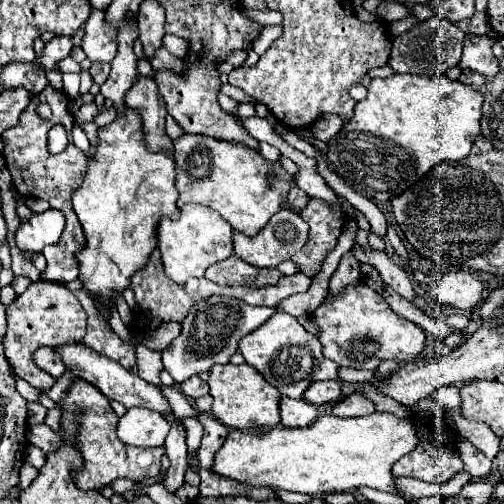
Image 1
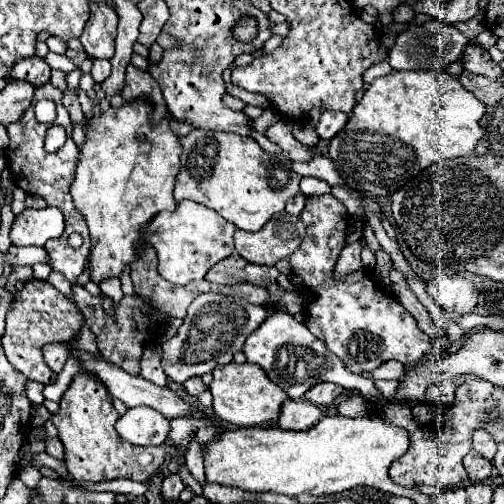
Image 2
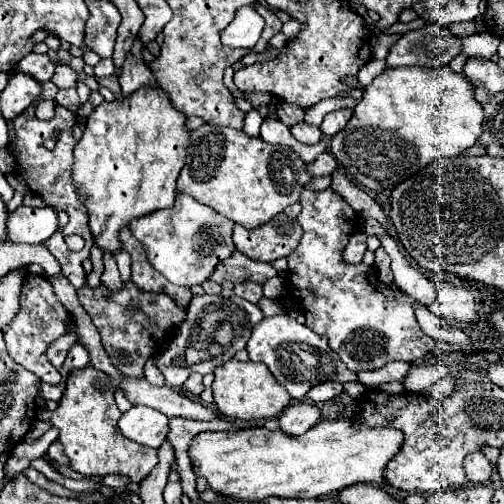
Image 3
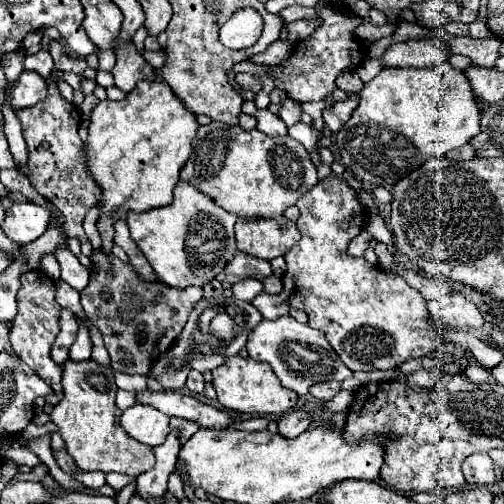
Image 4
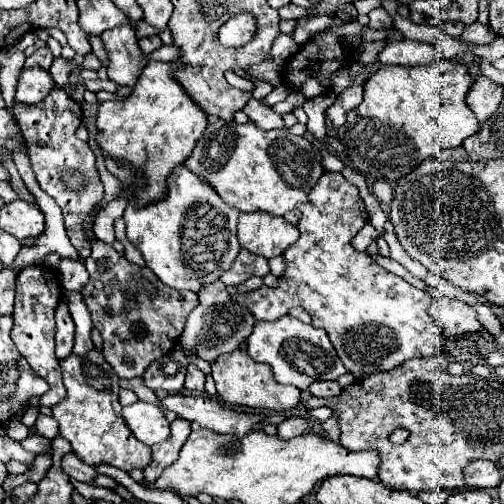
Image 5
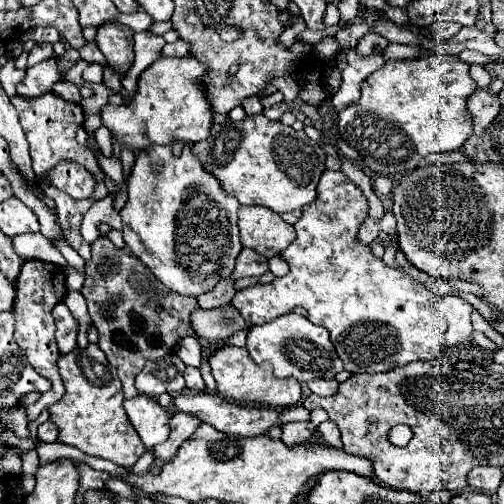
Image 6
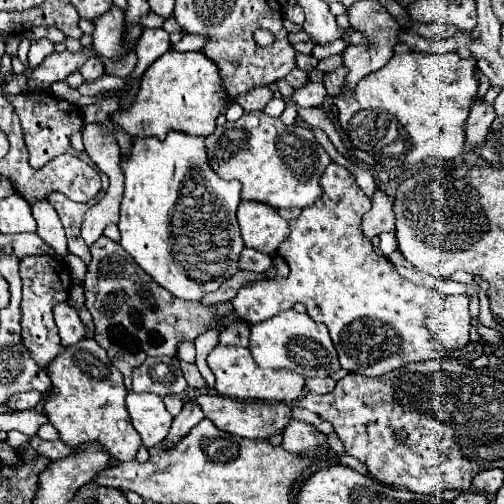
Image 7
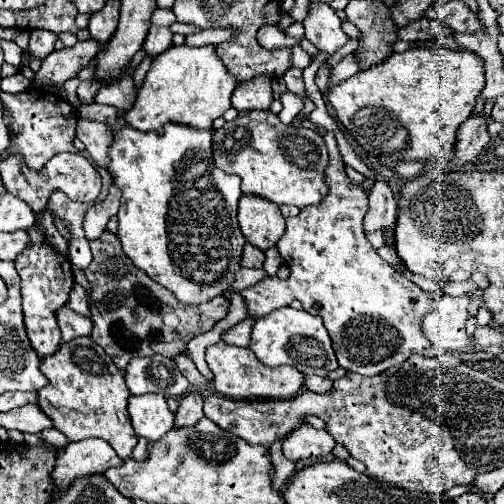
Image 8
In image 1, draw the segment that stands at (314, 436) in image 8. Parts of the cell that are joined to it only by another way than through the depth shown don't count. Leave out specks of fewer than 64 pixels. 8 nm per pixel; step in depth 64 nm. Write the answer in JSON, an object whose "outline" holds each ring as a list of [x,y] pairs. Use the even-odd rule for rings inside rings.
{"outline":[[[280,398],[280,418],[282,418],[282,426],[286,428],[304,428],[310,426],[316,420],[318,412],[316,406],[298,398]]]}

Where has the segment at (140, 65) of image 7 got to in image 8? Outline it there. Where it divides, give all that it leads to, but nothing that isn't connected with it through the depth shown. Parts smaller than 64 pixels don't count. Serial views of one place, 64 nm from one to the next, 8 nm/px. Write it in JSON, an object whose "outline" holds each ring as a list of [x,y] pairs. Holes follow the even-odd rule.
{"outline":[[[152,26],[142,44],[142,50],[146,52],[146,56],[156,58],[156,54],[162,54],[164,50],[168,50],[168,46],[172,46],[172,32],[168,28]]]}

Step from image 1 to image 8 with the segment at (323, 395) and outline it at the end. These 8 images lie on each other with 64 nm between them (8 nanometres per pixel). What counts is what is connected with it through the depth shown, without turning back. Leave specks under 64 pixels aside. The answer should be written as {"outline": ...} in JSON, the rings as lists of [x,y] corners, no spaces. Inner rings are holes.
{"outline":[[[306,376],[304,386],[306,386],[308,390],[312,390],[312,392],[324,394],[324,392],[332,390],[332,380],[330,380],[330,378],[322,378],[322,376]]]}

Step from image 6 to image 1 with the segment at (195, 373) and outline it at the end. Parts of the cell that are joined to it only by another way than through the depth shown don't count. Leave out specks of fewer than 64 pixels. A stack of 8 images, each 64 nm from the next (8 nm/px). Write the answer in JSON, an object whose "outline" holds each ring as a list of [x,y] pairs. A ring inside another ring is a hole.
{"outline":[[[192,376],[192,378],[184,380],[184,382],[180,384],[180,388],[182,388],[182,394],[186,394],[186,396],[190,396],[190,398],[200,398],[200,396],[208,394],[208,384],[202,382],[198,376]]]}

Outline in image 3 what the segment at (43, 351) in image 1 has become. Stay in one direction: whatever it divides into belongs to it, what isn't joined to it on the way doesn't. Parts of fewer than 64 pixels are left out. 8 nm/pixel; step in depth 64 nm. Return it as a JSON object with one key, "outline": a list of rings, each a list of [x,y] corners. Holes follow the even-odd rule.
{"outline":[[[72,326],[72,328],[70,328],[70,332],[68,332],[66,336],[58,338],[56,342],[52,342],[52,344],[48,346],[46,356],[48,356],[48,360],[50,360],[50,364],[52,364],[54,368],[58,368],[58,370],[60,370],[60,366],[62,366],[62,364],[64,364],[64,360],[66,360],[68,350],[74,346],[74,340],[76,340],[76,328]]]}

